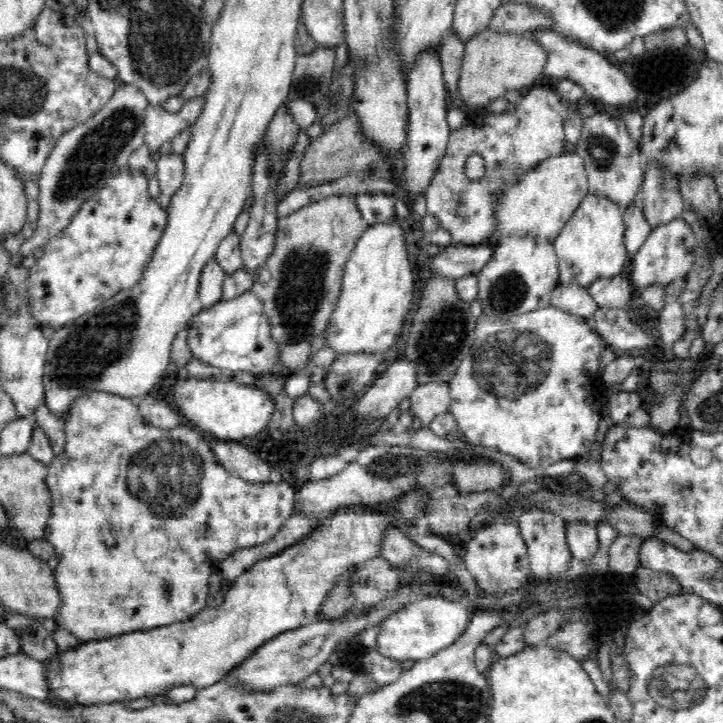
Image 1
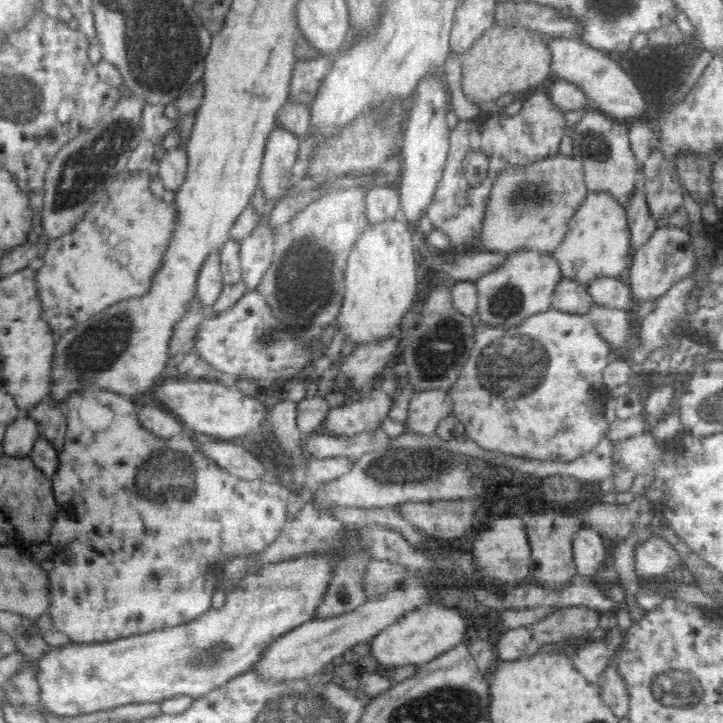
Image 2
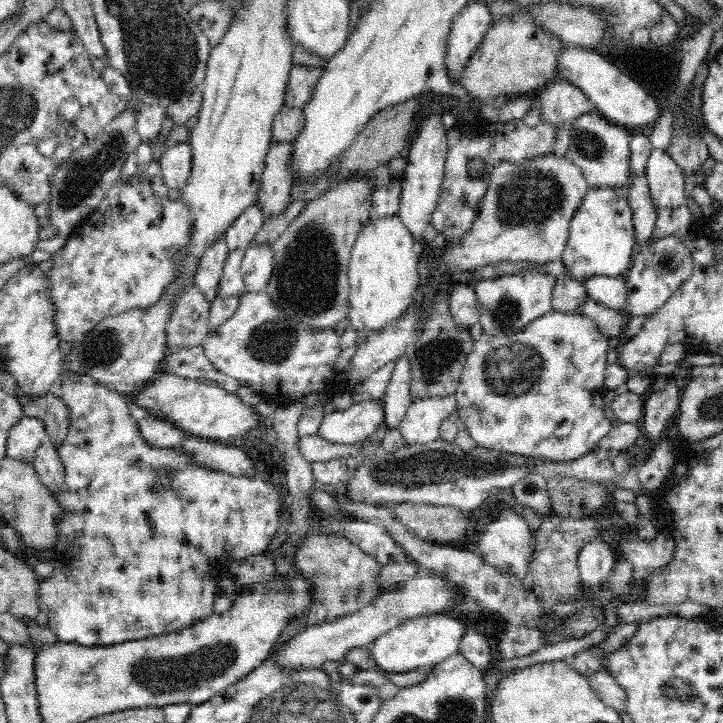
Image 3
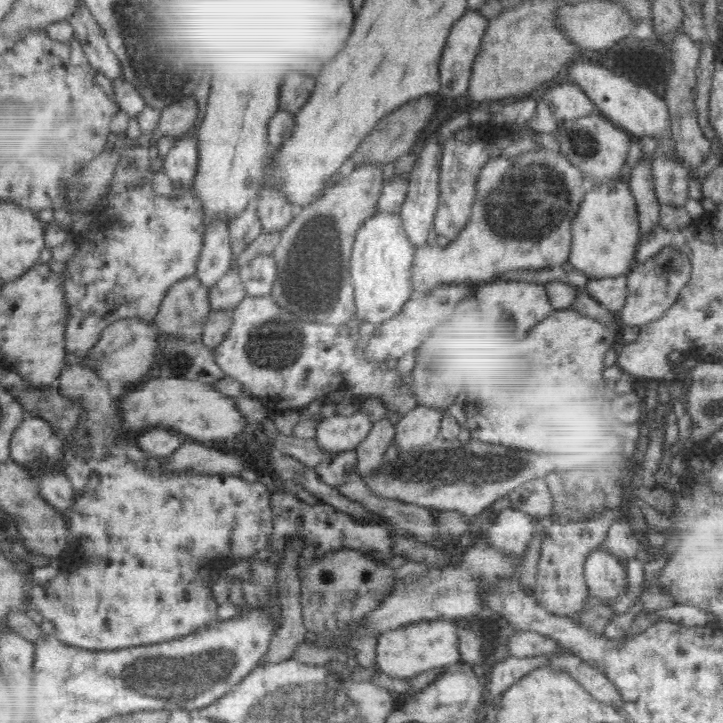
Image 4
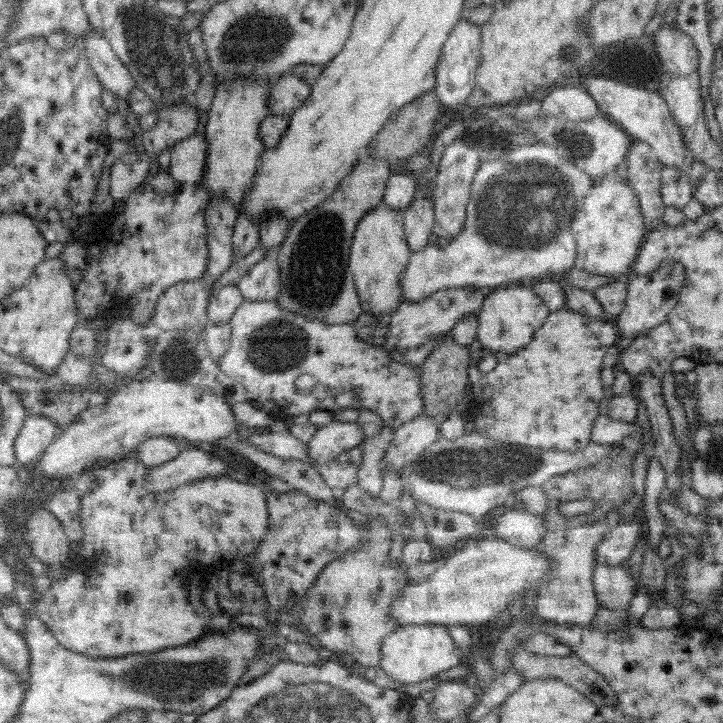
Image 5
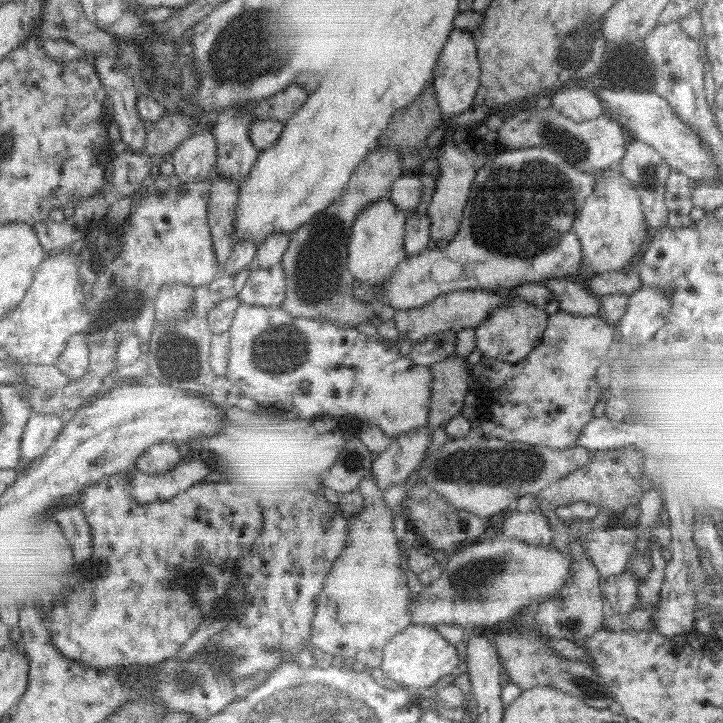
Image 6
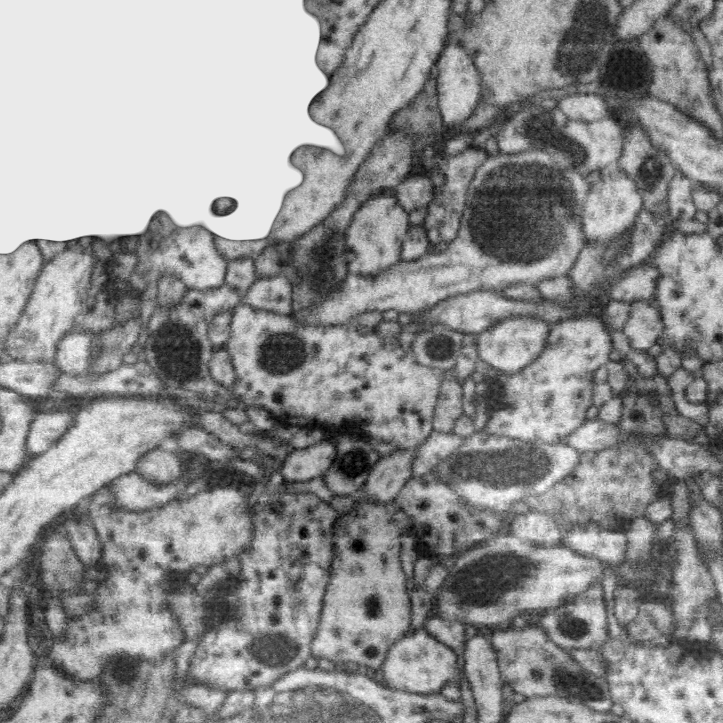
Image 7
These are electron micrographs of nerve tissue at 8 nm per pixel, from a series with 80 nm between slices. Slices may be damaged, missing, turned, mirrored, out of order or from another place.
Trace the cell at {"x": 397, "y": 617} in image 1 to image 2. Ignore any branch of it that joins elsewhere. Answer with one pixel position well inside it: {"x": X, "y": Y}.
{"x": 434, "y": 629}

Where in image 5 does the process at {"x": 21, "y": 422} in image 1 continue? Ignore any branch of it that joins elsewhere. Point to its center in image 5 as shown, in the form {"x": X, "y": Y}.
{"x": 39, "y": 433}

